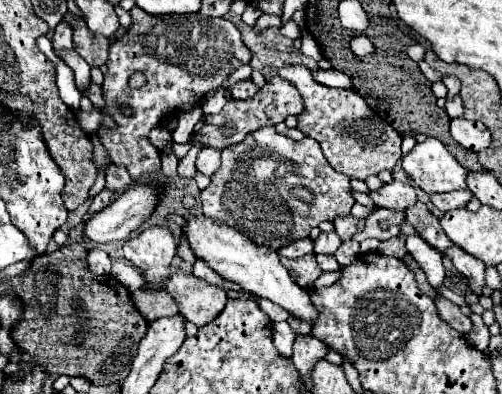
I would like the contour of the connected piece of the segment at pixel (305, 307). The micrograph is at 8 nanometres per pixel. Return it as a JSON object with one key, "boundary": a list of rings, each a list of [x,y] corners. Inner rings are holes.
{"boundary":[[[207,216],[189,218],[183,230],[187,232],[187,238],[189,238],[189,244],[195,256],[203,258],[225,280],[231,280],[239,284],[243,290],[249,290],[261,298],[267,298],[279,304],[283,310],[287,310],[291,316],[295,316],[301,322],[307,322],[313,326],[319,320],[321,312],[317,310],[317,306],[313,306],[309,290],[295,284],[287,268],[281,266],[277,252],[271,252],[265,246],[253,244],[249,238],[245,238],[235,228],[229,228],[227,224],[217,224],[215,220],[209,220]]]}

